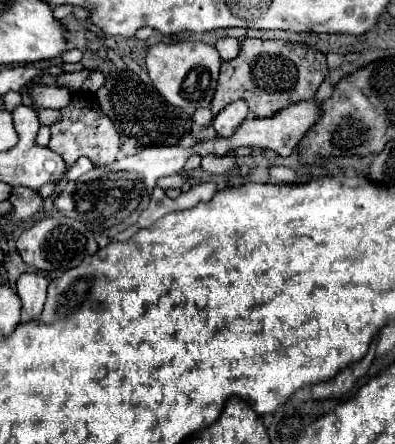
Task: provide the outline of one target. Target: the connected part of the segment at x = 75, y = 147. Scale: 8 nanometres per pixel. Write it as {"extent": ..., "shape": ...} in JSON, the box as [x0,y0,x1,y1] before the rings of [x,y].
{"extent":[49,94,119,166],"shape":[[[73,94],[71,102],[59,110],[61,118],[55,124],[51,124],[49,148],[57,152],[67,162],[67,166],[73,166],[79,156],[87,156],[95,166],[111,164],[119,152],[119,132],[115,130],[109,116],[99,112],[99,106],[95,100],[91,100],[91,108],[75,106],[75,102],[83,104],[81,100],[83,100],[81,94]]]}

